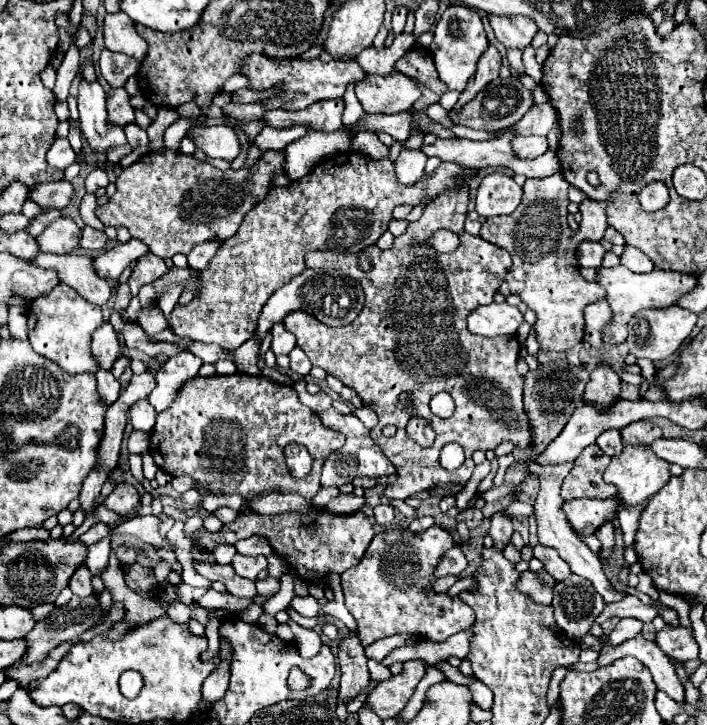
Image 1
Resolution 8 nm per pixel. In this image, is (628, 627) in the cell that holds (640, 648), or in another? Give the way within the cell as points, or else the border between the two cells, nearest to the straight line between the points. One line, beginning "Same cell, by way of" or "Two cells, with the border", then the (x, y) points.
Two cells, with the border (604, 645), (620, 646), (622, 643), (628, 642), (630, 639), (635, 639), (639, 634), (641, 634)

